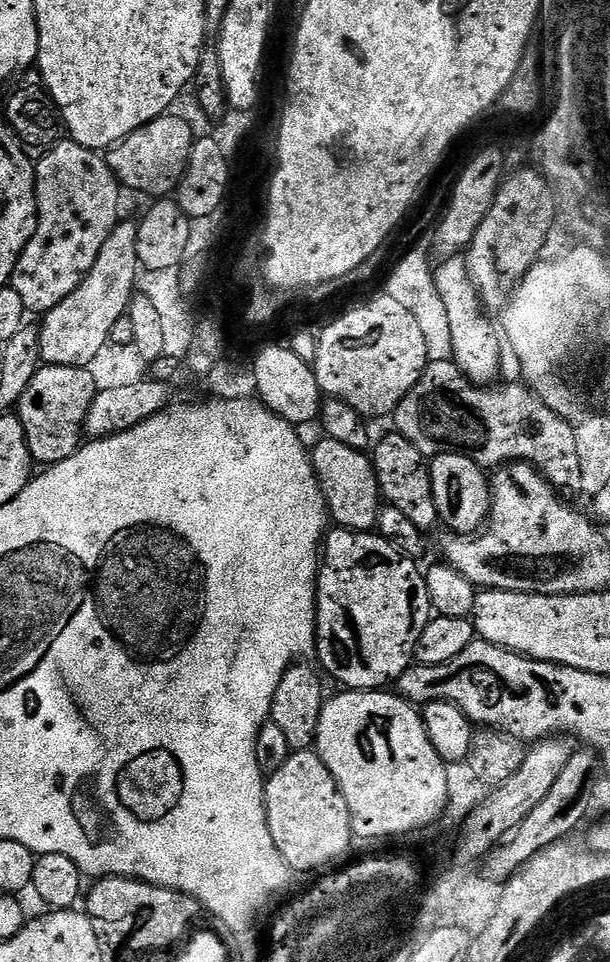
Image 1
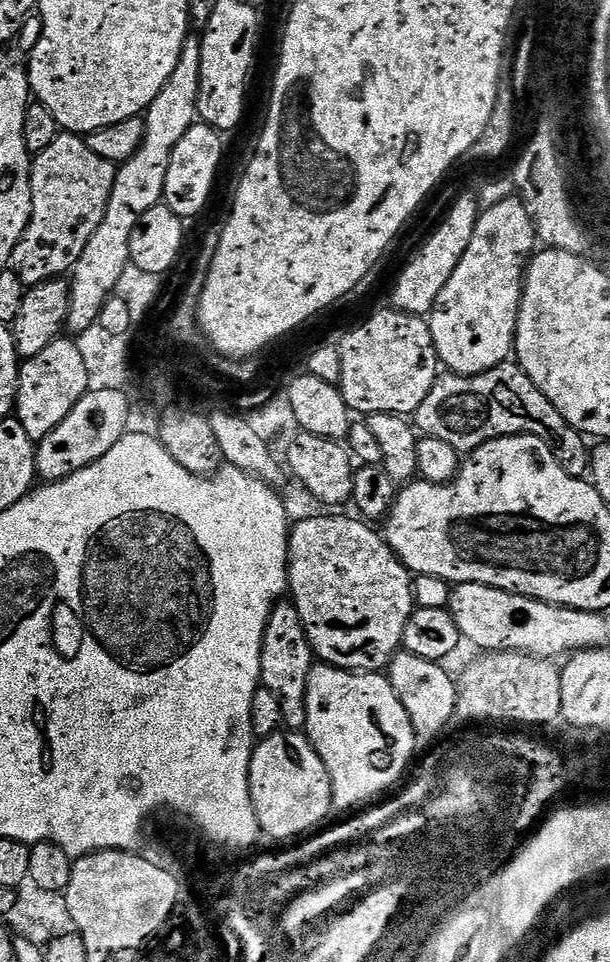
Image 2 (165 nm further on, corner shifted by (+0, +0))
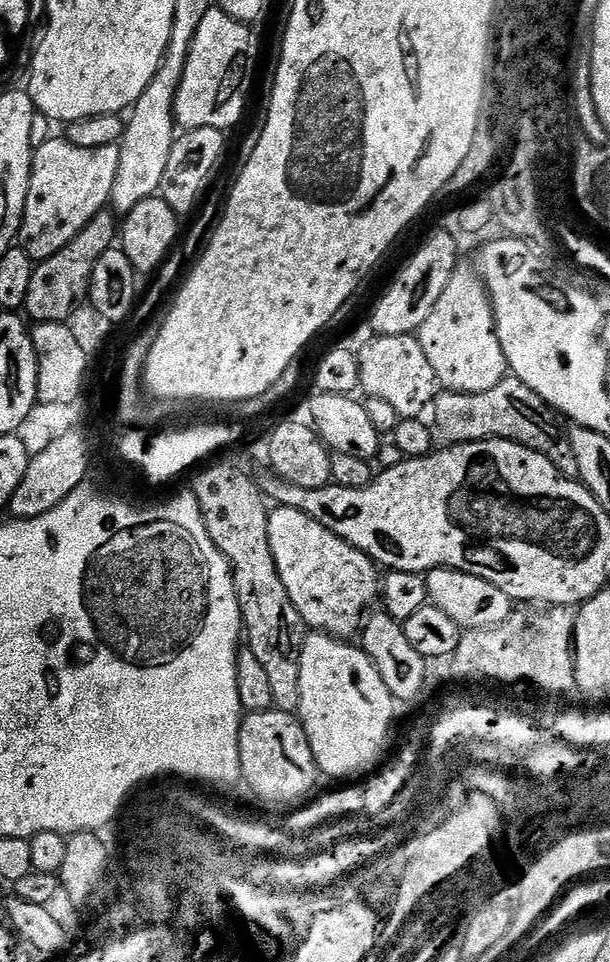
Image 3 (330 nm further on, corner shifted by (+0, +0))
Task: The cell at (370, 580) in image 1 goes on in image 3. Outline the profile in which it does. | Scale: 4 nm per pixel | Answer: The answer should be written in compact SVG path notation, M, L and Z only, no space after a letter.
M273 507L268 514L268 537L282 586L286 586L286 594L290 594L290 602L302 614L305 625L337 640L351 641L382 592L382 572L376 561L302 510Z

